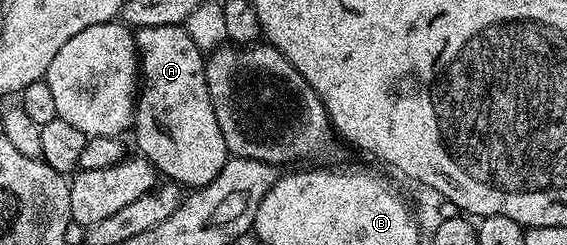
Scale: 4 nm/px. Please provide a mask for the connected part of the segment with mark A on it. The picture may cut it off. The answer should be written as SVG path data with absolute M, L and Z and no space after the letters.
M183 25L135 29L141 88L135 102L133 134L140 154L168 182L180 187L207 185L225 167L228 159L225 135L213 115L213 99L205 79L204 50L189 39Z

